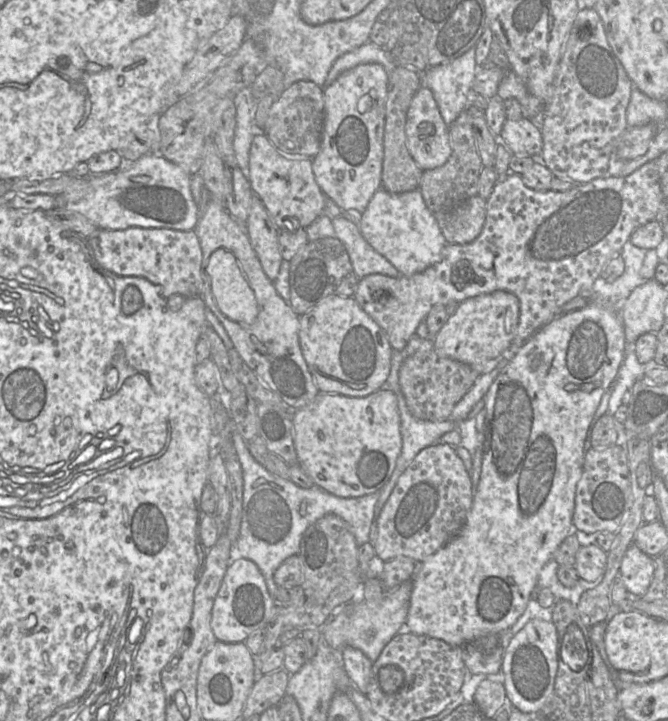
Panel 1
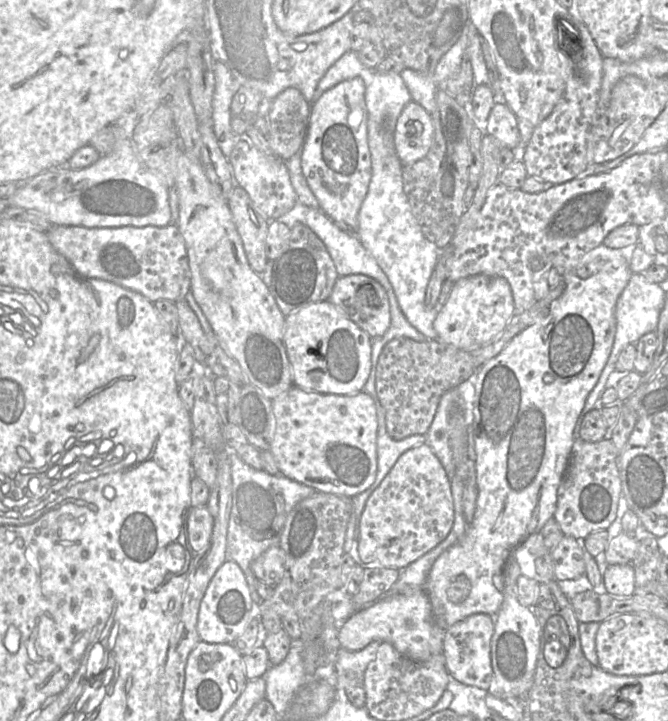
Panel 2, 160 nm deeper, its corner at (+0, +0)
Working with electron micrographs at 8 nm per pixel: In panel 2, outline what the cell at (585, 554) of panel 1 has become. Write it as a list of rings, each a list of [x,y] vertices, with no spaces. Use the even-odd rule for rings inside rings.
[[[566,536],[551,551],[554,579],[577,579],[585,574],[585,549],[580,540]]]

